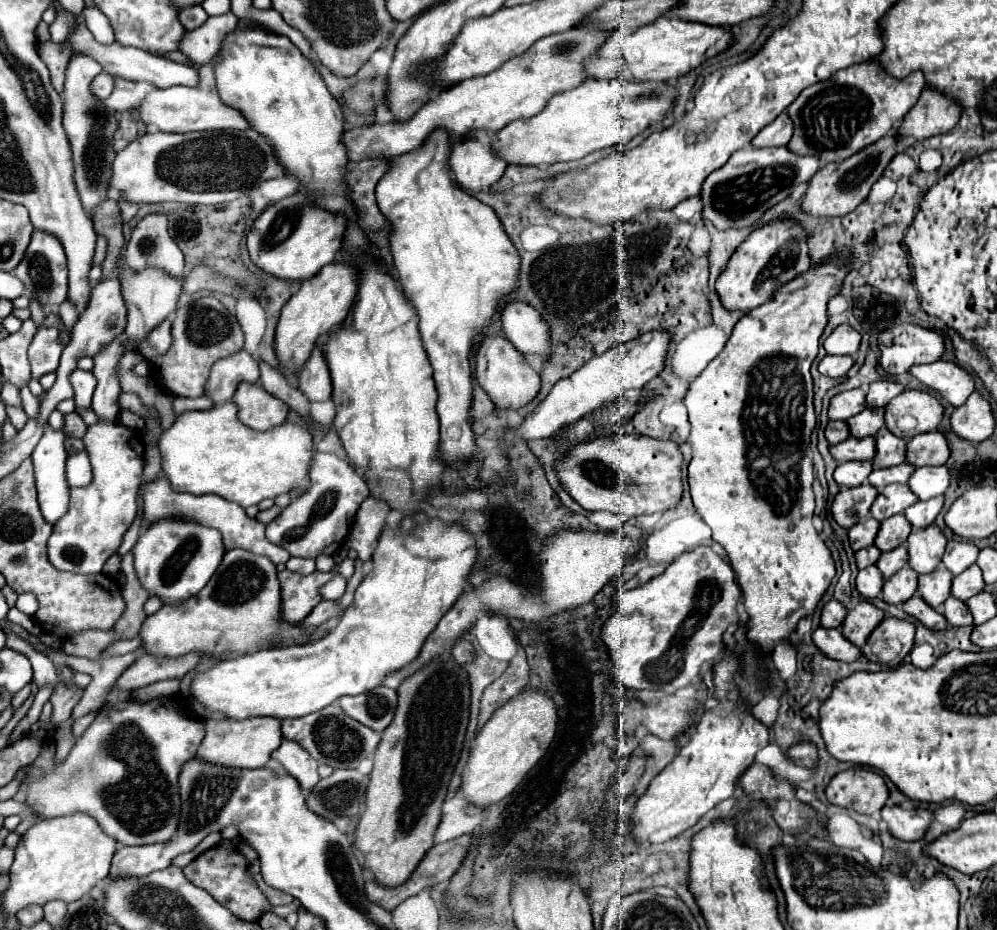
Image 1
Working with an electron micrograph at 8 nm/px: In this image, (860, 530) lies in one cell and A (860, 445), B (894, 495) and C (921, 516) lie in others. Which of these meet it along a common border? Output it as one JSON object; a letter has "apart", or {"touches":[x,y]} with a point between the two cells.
{"A":"apart","B":{"touches":[874,517]},"C":"apart"}

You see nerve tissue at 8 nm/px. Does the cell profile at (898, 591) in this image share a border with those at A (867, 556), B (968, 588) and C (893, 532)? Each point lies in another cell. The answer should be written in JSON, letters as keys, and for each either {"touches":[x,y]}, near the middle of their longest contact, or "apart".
{"A":"apart","B":"apart","C":"apart"}

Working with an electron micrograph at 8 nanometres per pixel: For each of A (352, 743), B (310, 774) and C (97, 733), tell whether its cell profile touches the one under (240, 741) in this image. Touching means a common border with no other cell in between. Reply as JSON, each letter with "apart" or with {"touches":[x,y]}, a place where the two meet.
{"A":{"touches":[280,729]},"B":{"touches":[275,749]},"C":{"touches":[203,737]}}

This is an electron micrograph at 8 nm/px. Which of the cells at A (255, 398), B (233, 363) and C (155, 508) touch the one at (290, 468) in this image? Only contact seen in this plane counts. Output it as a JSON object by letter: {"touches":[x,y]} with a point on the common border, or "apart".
{"A":{"touches":[249,426]},"B":{"touches":[223,402]},"C":{"touches":[202,494]}}

